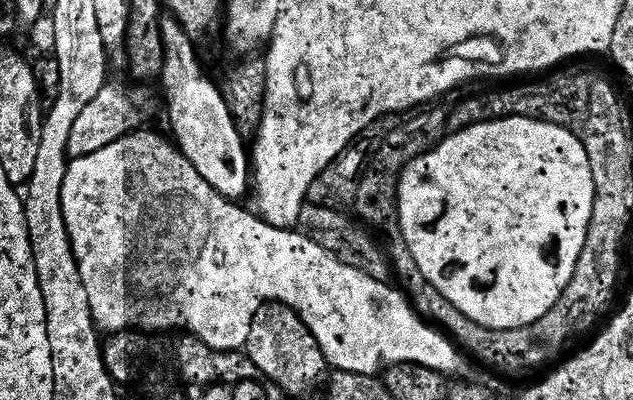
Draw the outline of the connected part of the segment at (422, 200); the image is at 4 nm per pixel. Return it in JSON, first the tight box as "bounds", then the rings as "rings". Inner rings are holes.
{"bounds":[397,118,596,330],"rings":[[[503,118],[446,135],[442,144],[436,144],[431,151],[415,157],[401,171],[401,179],[397,181],[397,217],[403,230],[403,238],[407,246],[411,246],[411,254],[415,254],[415,263],[419,270],[426,276],[427,282],[431,282],[431,286],[435,286],[435,290],[439,290],[439,294],[443,294],[443,298],[447,298],[447,302],[455,306],[455,310],[471,318],[471,322],[487,326],[491,330],[519,330],[523,326],[539,322],[539,318],[543,318],[543,314],[550,312],[555,302],[563,298],[587,242],[596,197],[589,155],[577,135],[551,122],[531,118]]]}

